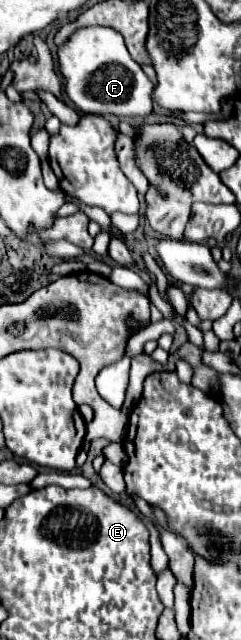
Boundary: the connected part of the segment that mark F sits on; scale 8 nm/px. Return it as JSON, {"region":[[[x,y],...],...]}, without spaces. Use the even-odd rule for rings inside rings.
{"region":[[[102,26],[76,30],[66,40],[66,46],[58,48],[58,62],[66,84],[64,92],[82,112],[114,116],[148,116],[152,112],[154,84],[146,78],[140,64],[130,58],[122,34],[116,30]]]}

